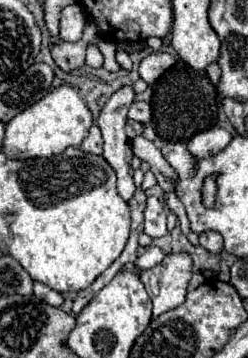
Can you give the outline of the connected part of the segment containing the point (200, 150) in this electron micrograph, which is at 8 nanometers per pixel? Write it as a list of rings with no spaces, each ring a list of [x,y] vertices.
[[[216,127],[216,129],[208,129],[208,131],[194,135],[188,141],[188,149],[190,149],[190,153],[194,153],[196,157],[202,159],[202,157],[220,153],[230,141],[232,141],[230,131],[226,131],[224,127]]]

